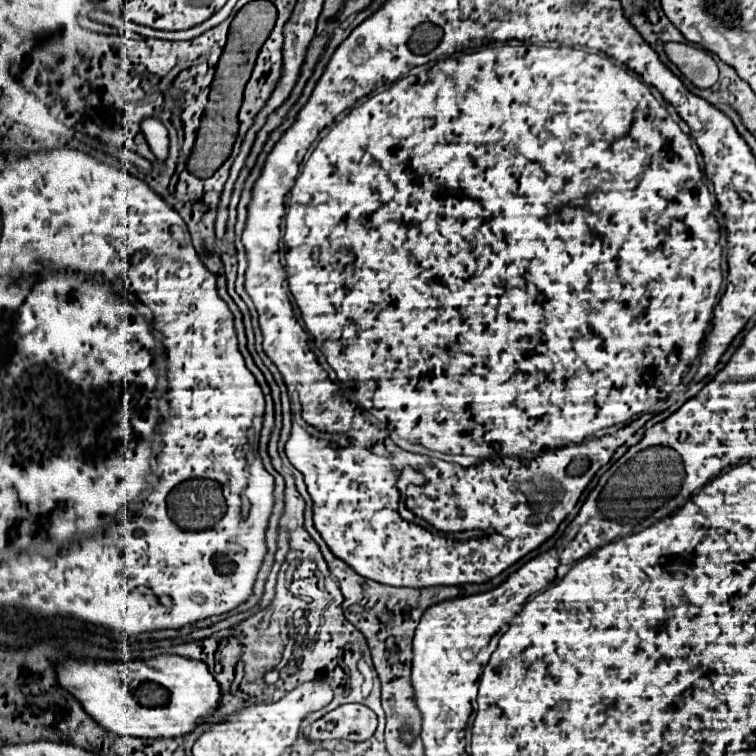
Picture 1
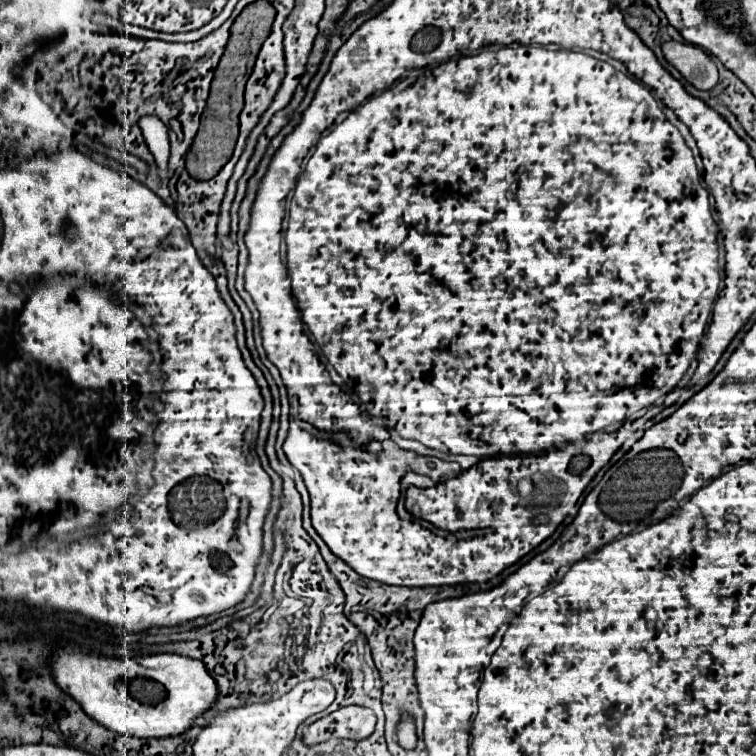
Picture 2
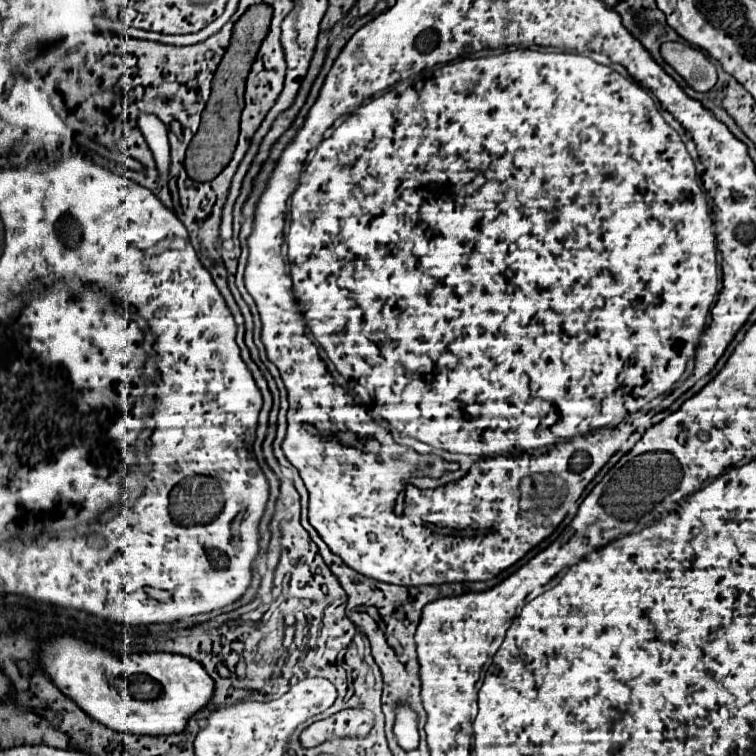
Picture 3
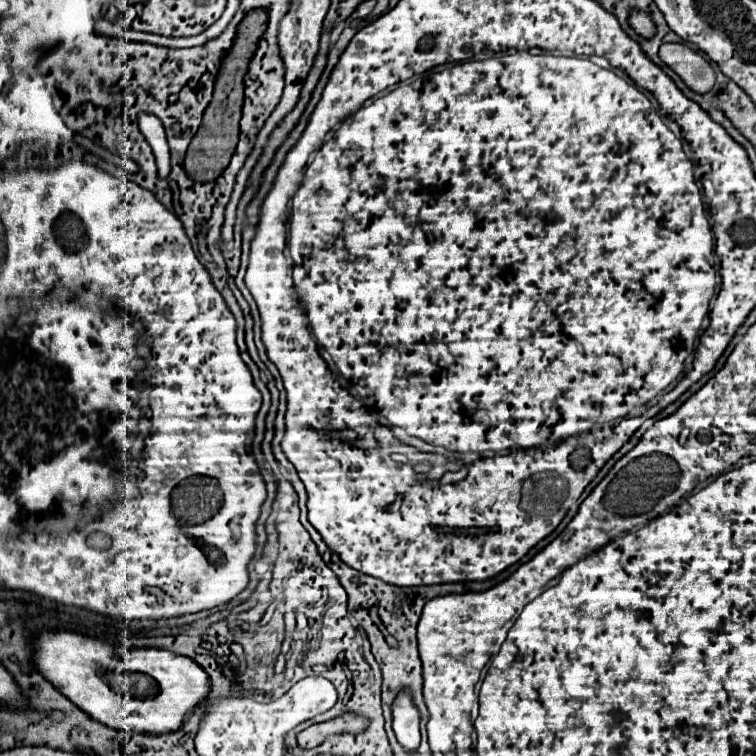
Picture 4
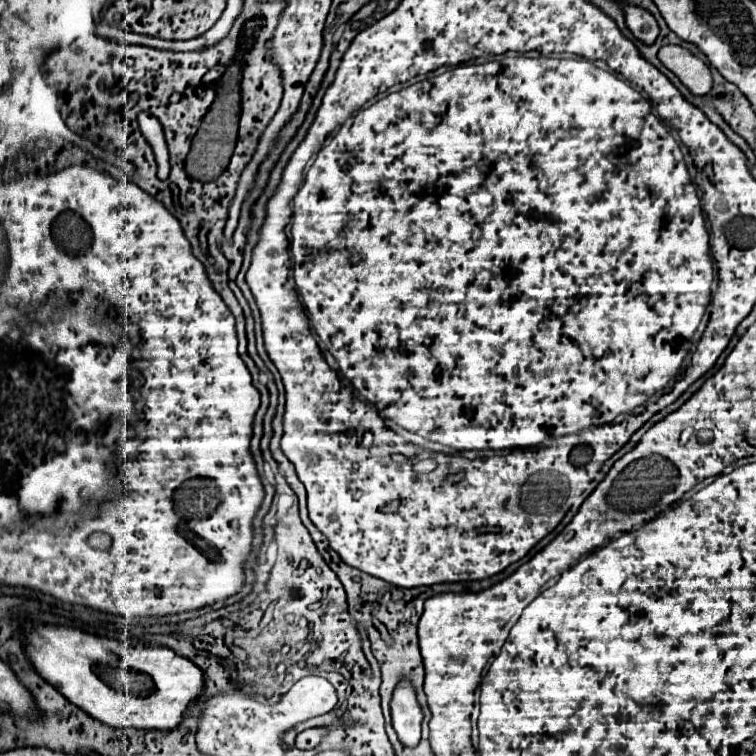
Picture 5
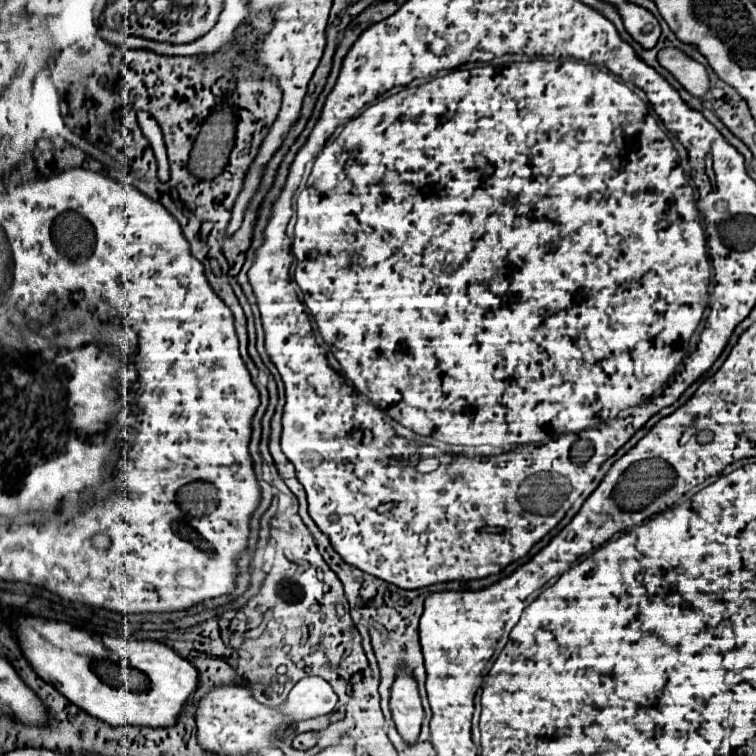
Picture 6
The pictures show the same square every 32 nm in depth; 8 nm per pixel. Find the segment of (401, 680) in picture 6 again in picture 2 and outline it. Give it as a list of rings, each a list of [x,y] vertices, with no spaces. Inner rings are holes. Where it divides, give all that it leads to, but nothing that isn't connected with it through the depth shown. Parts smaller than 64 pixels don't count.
[[[404,716],[402,722],[400,722],[400,726],[398,726],[398,742],[404,748],[410,750],[410,748],[416,746],[416,740],[418,740],[418,736],[416,736],[416,730],[414,730],[414,722]]]

